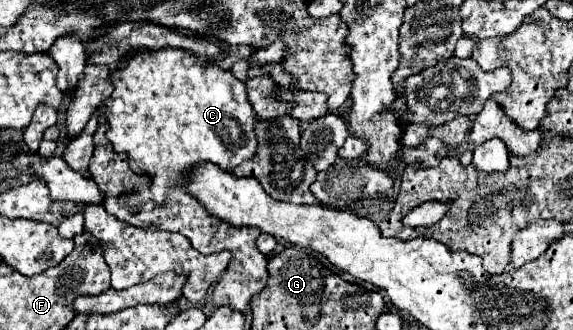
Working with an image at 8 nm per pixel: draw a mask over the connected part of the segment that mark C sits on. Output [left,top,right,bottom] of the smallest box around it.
[105,47,257,203]

